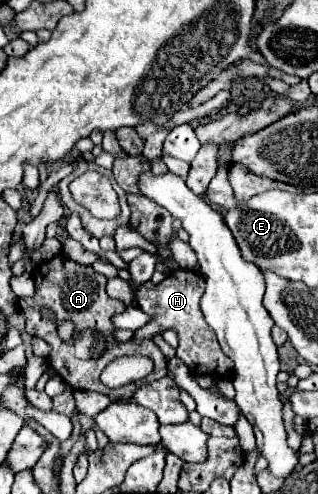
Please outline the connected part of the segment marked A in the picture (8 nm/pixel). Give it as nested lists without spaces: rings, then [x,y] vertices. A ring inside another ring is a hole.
[[[60,251],[58,255],[54,255],[52,259],[44,261],[42,265],[36,267],[36,273],[34,273],[36,293],[30,299],[20,299],[18,307],[26,313],[26,333],[34,333],[34,335],[42,337],[52,347],[46,361],[48,361],[50,369],[54,369],[54,373],[60,375],[62,381],[66,381],[66,385],[70,385],[72,389],[98,391],[98,393],[108,395],[112,401],[118,401],[118,399],[130,399],[132,393],[136,391],[136,385],[108,389],[106,385],[100,383],[100,373],[112,359],[116,359],[120,355],[148,355],[154,361],[154,371],[144,379],[144,383],[164,377],[168,373],[168,367],[166,367],[164,355],[152,341],[128,339],[122,343],[122,341],[114,339],[112,317],[118,313],[124,313],[126,305],[120,301],[114,301],[106,295],[106,281],[108,279],[104,275],[96,273],[92,267],[76,263],[68,257],[68,253]],[[42,305],[48,305],[54,311],[56,321],[74,323],[72,341],[62,341],[58,335],[58,325],[44,321],[40,317]]]

